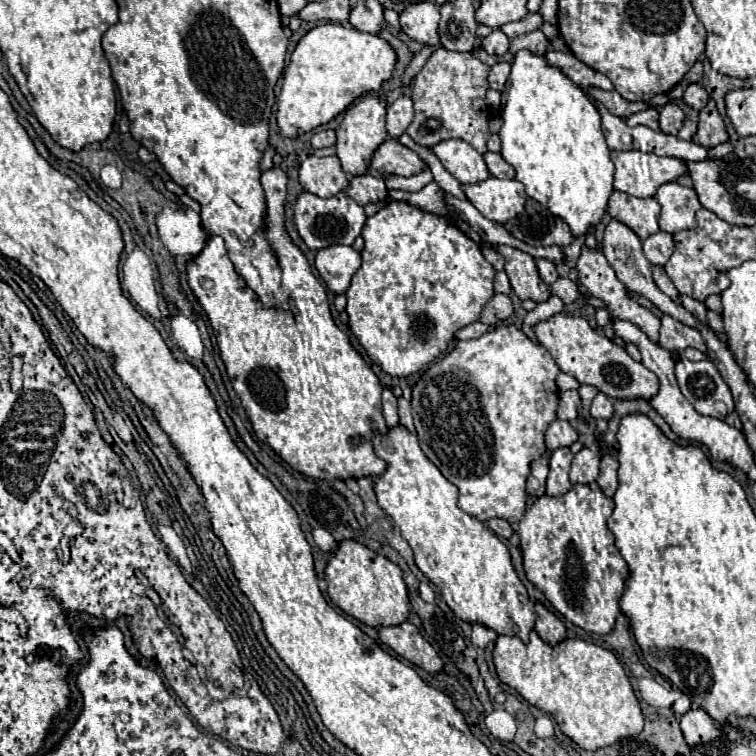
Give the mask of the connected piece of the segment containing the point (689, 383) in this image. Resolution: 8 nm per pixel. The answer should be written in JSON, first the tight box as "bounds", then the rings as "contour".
{"bounds":[676,357,734,417],"contour":[[[680,357],[676,363],[676,379],[682,395],[700,415],[724,417],[716,409],[716,403],[724,403],[728,413],[734,409],[732,393],[710,359],[694,363]]]}

